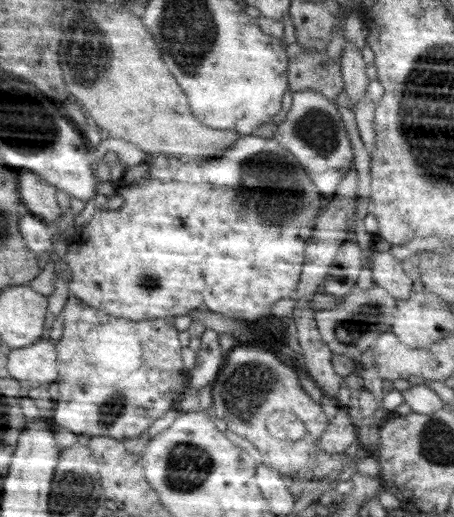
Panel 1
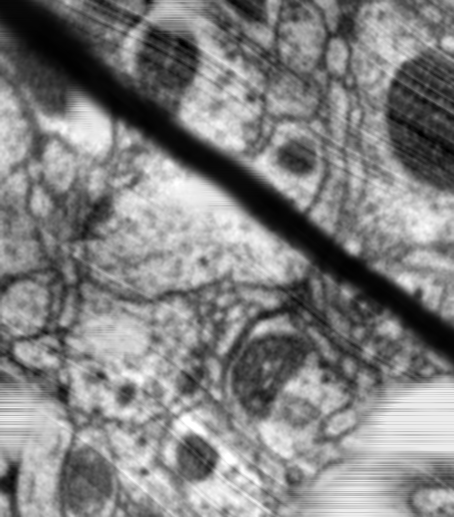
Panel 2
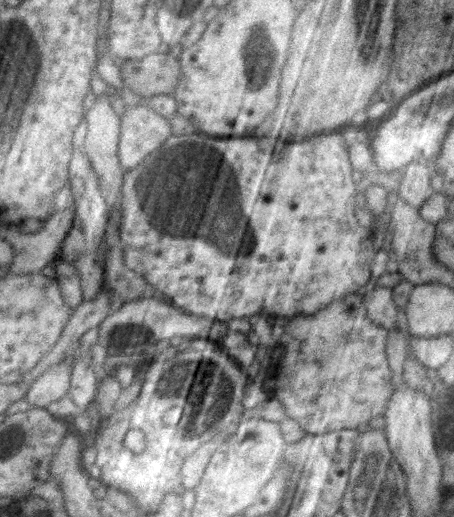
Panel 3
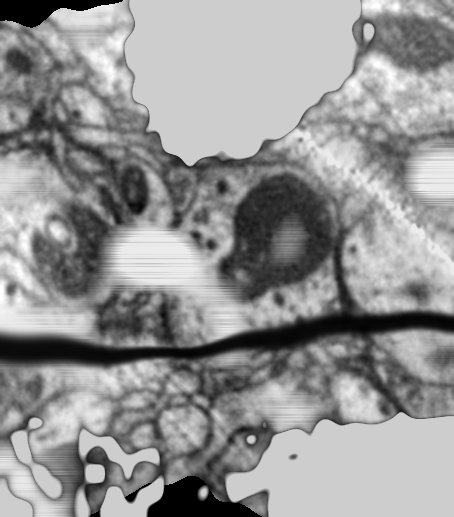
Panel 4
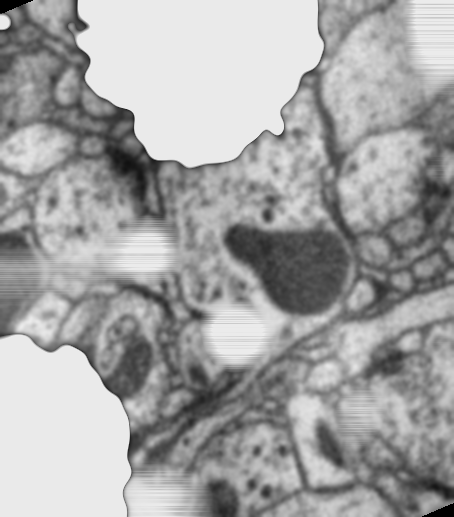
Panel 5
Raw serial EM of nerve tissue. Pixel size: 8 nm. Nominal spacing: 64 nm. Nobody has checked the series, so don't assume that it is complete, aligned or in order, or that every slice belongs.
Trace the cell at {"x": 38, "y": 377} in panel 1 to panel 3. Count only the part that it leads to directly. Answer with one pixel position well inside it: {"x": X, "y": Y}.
{"x": 433, "y": 352}

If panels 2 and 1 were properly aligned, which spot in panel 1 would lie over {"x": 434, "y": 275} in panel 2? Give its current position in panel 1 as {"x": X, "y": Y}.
{"x": 451, "y": 254}

